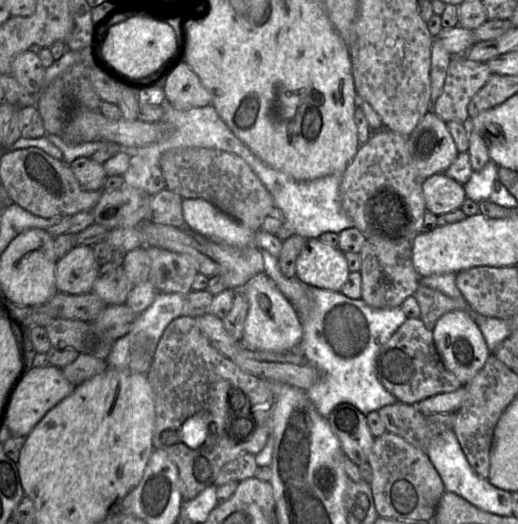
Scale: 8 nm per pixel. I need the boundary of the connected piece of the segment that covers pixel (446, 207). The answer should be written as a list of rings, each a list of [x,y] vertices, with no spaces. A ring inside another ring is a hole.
[[[444,173],[423,183],[423,195],[427,211],[437,216],[460,209],[467,198],[464,186]]]

